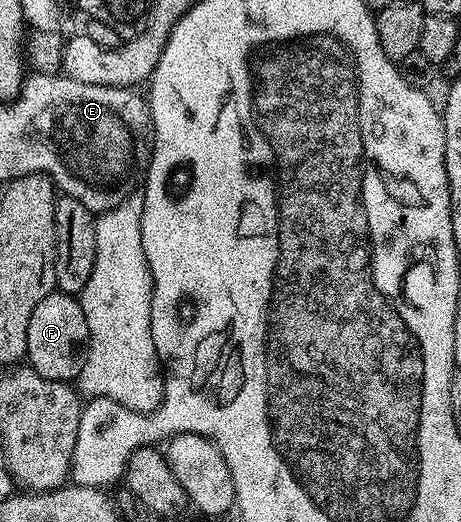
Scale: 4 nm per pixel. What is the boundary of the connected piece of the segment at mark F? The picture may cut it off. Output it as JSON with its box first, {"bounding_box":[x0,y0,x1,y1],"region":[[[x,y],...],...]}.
{"bounding_box":[26,292,89,383],"region":[[[62,292],[45,296],[29,319],[29,344],[26,361],[45,380],[74,383],[83,370],[83,359],[89,341],[89,324],[78,297]]]}

